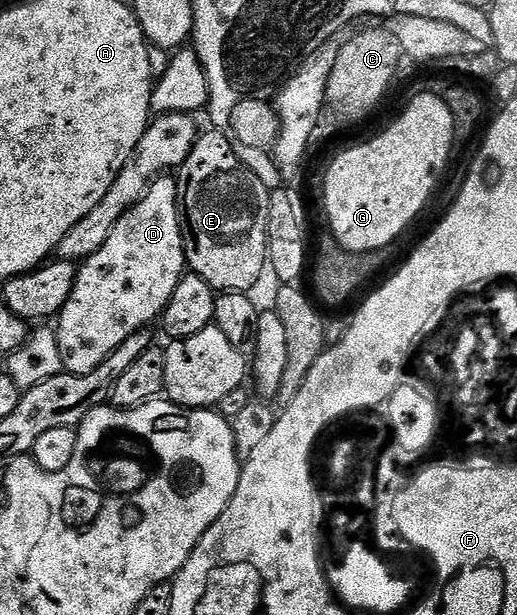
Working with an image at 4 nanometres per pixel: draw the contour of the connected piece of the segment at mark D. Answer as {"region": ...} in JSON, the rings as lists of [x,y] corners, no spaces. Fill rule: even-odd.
{"region":[[[160,176],[147,193],[117,220],[109,240],[78,267],[73,292],[57,316],[61,360],[68,374],[88,374],[133,332],[150,327],[183,279],[187,257],[179,223],[179,187],[171,176]]]}

